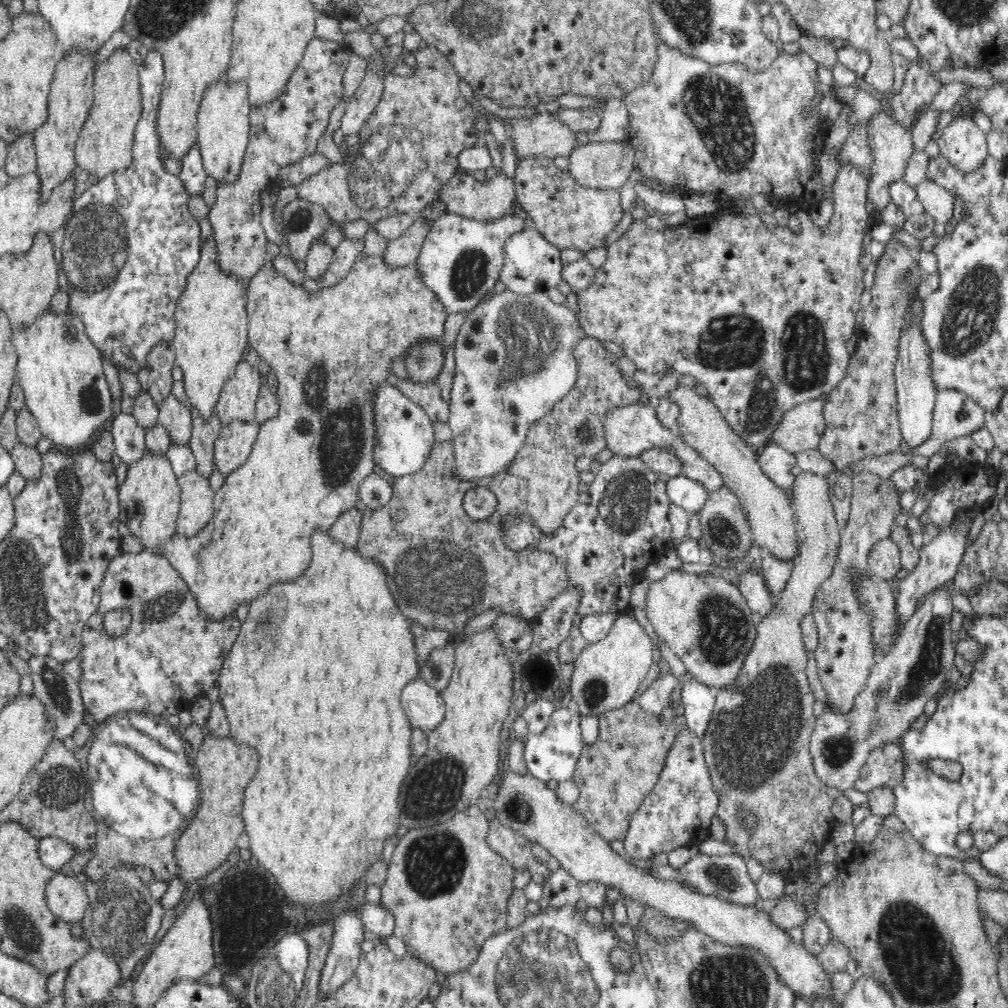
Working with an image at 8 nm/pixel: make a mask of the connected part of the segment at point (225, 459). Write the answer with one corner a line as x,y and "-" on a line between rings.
232,421
221,428
213,446
213,462
224,476
232,474
249,458
260,425
257,422

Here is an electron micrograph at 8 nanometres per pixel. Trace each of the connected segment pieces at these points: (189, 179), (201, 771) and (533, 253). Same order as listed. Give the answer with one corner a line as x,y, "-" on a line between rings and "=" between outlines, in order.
193,143
182,158
183,166
179,174
180,179
184,185
184,188
192,196
202,196
204,192
205,180
207,177
207,171
204,170
204,163
198,143
=
206,735
197,749
195,765
200,796
190,824
175,842
174,853
178,875
186,881
186,889
217,869
228,854
236,848
238,838
244,835
242,814
244,790
258,766
258,751
252,746
237,743
231,736
224,738
=
528,226
528,230
520,230
512,234
504,243
502,266
499,281
505,284
506,289
516,294
530,294
535,290
548,290
560,284
563,271
560,261
560,250
551,242
545,240
537,230

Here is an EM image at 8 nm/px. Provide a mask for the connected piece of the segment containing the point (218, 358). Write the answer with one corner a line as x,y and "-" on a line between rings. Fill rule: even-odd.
212,234
208,244
201,243
200,258
185,279
183,293
176,303
175,335
172,340
175,364
183,371
184,387
192,408
196,408
205,420
212,416
224,383
230,378
233,370
236,370
236,365
245,360
249,348
247,285
248,282
241,279
239,275
222,269
219,263
218,246
214,244
214,234

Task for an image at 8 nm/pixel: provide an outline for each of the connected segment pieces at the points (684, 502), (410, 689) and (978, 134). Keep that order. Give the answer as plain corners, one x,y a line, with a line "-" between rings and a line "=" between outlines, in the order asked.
683,474
670,478
665,482
665,487
671,504
682,506
690,514
698,513
709,495
702,483
691,480
=
419,676
402,689
401,703
412,729
429,733
444,720
445,702
441,691
=
958,115
942,130
937,140
941,153
961,171
975,171
991,152
987,150
987,135
972,116

